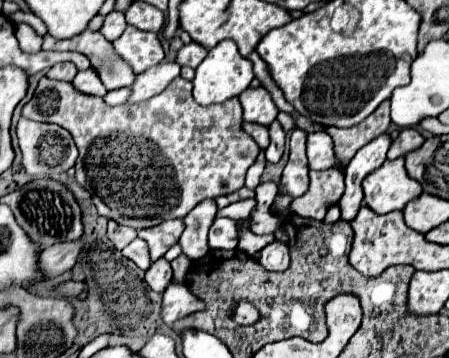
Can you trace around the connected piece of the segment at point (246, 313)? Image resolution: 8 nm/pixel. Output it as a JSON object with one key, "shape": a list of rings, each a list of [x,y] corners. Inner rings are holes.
{"shape":[[[240,302],[234,308],[234,320],[238,324],[254,324],[258,320],[258,312],[248,302]]]}

